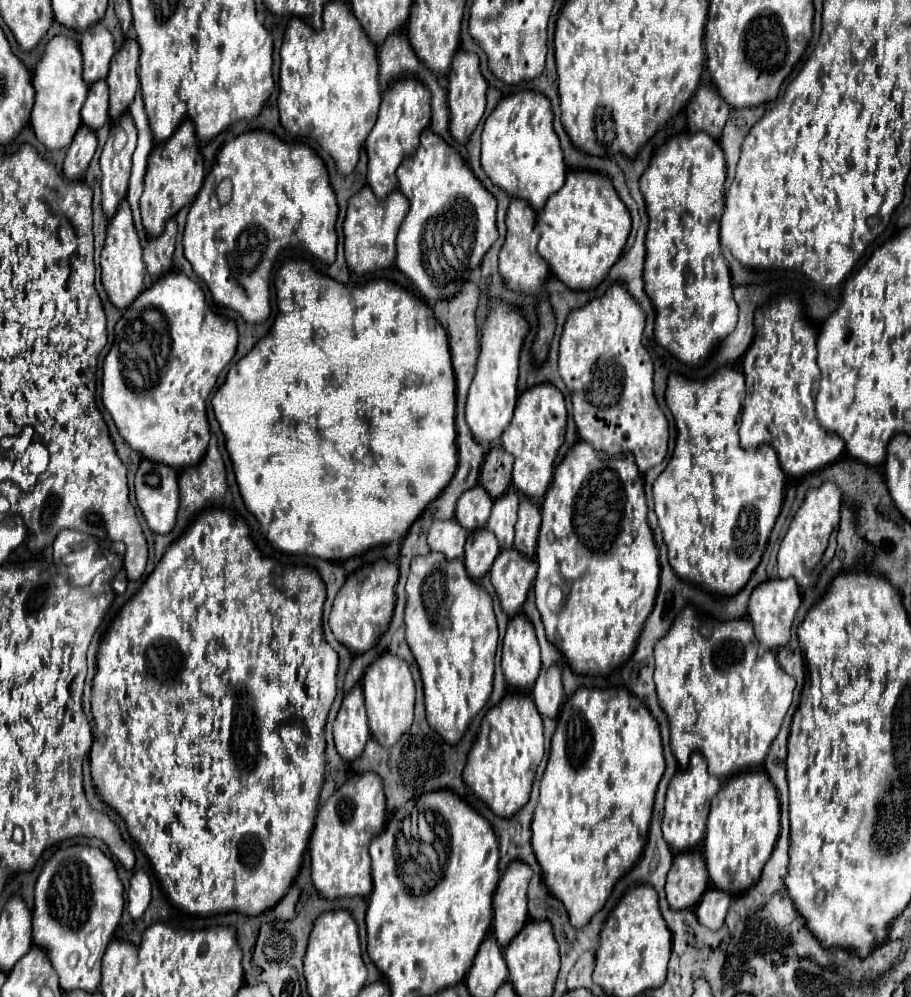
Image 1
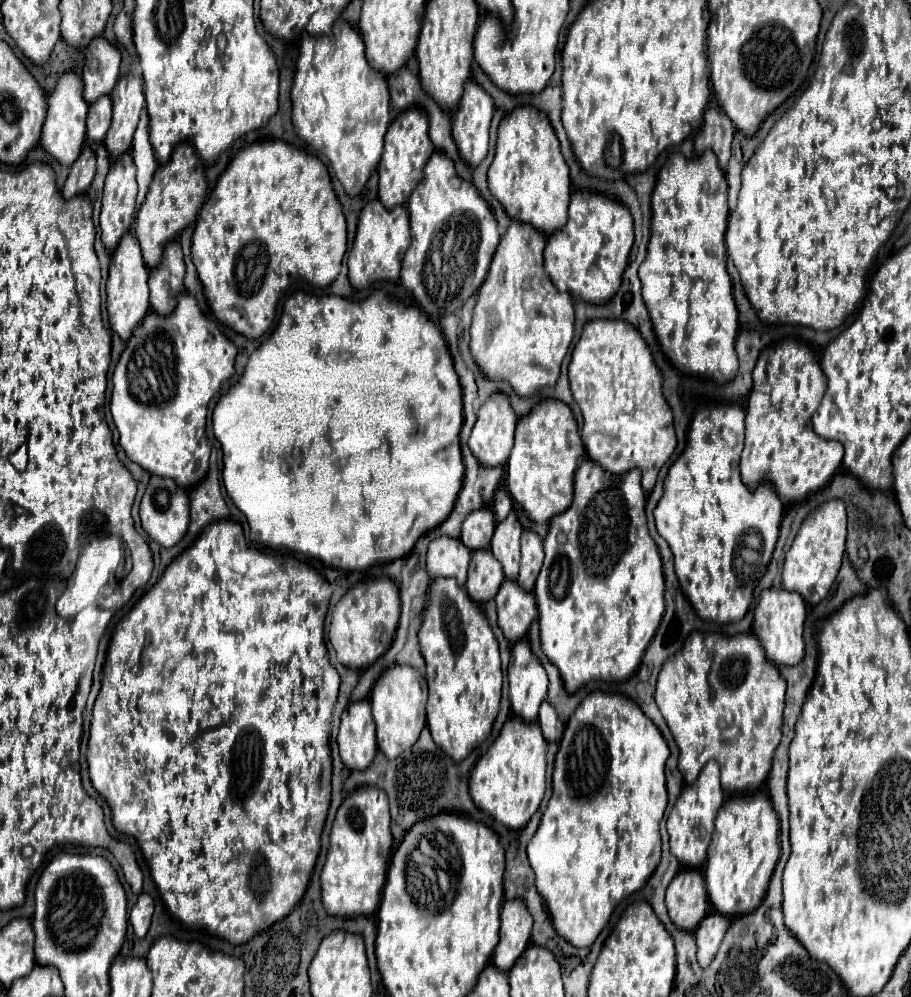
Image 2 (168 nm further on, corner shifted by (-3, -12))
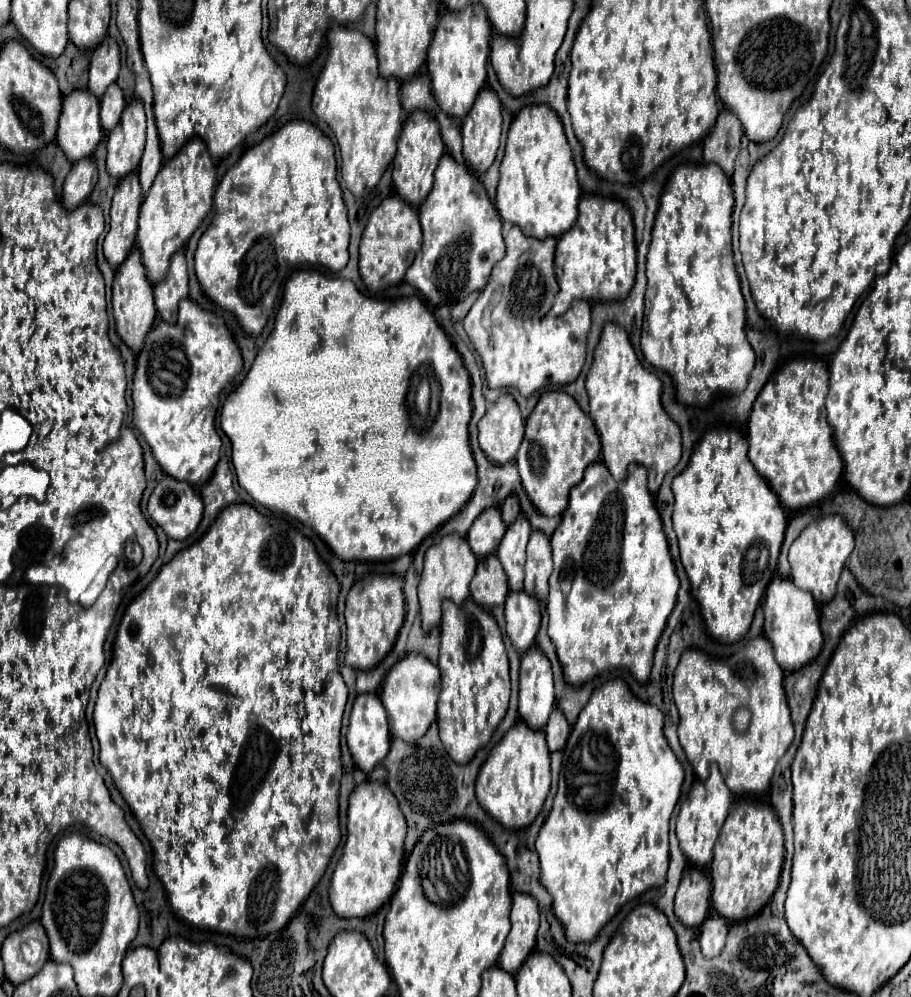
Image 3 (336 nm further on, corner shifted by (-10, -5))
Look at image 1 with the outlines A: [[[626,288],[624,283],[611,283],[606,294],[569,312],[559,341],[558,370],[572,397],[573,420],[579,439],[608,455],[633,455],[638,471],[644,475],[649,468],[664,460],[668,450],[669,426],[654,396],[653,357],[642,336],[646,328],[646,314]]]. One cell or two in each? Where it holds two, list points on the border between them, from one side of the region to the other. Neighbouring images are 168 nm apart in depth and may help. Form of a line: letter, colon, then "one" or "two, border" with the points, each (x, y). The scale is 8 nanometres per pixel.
A: one

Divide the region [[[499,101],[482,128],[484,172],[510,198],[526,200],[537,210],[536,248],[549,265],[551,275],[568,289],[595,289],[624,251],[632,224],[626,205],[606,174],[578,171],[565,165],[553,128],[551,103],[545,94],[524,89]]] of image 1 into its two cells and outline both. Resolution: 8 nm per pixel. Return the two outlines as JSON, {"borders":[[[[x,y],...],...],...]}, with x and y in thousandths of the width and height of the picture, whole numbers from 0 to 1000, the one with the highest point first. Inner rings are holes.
{"borders":[[[[583,89],[554,95],[548,100],[529,128],[528,165],[541,185],[559,198],[577,201],[593,212],[619,186],[622,165],[607,128],[605,103],[598,94]]],[[[622,170],[619,186],[609,193],[595,211],[589,212],[587,235],[589,253],[604,268],[605,276],[618,283],[623,290],[645,292],[664,281],[670,269],[685,252],[694,225],[687,206],[678,197],[672,182],[665,175],[647,171]]]]}

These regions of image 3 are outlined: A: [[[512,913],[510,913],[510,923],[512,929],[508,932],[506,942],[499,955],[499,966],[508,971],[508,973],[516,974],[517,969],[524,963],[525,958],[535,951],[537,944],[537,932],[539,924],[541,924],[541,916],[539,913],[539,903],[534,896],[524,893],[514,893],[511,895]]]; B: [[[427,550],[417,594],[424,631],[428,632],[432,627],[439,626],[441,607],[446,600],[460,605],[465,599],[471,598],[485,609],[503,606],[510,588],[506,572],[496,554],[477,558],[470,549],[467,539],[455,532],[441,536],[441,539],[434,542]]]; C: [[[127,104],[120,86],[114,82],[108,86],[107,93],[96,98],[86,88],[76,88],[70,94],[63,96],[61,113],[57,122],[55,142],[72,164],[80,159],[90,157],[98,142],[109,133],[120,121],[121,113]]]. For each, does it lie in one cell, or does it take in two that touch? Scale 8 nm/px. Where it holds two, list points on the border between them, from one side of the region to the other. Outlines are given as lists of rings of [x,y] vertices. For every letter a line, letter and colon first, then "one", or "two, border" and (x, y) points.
A: one
B: two, border (477, 558), (474, 574), (468, 586), (470, 597)
C: two, border (99, 98), (99, 125), (104, 134)

